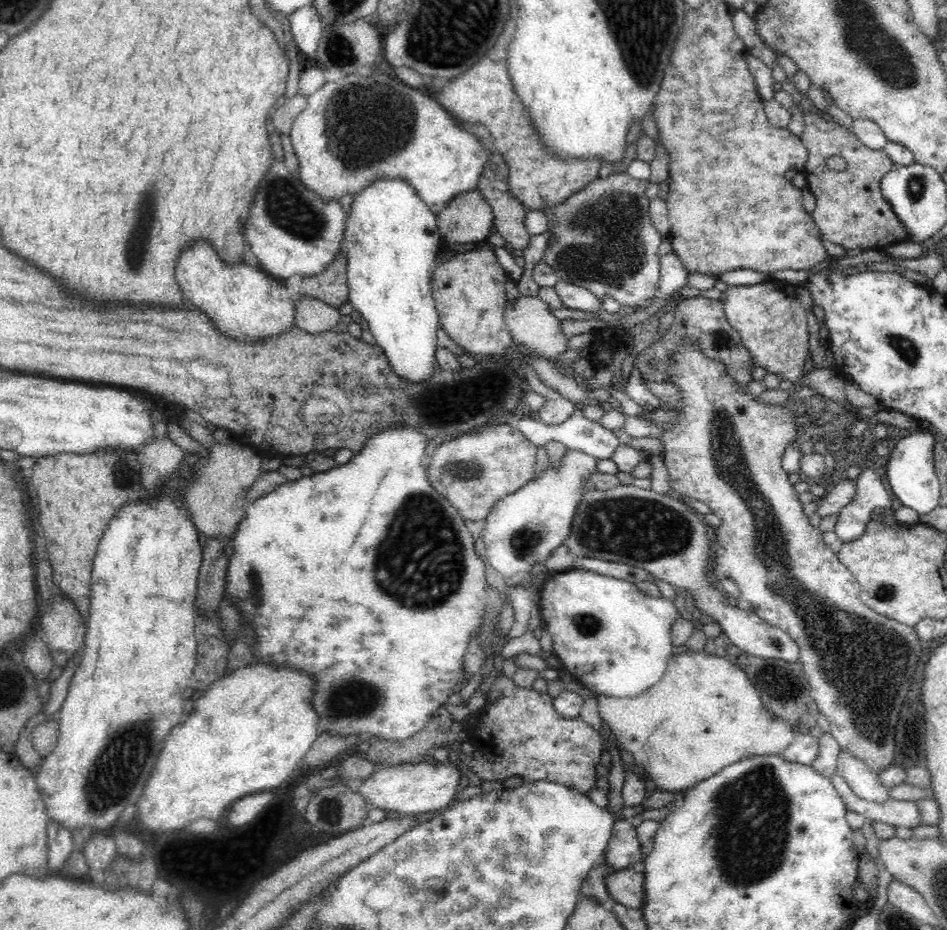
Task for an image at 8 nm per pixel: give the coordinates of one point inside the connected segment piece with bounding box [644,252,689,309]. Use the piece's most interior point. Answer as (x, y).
(673, 275)

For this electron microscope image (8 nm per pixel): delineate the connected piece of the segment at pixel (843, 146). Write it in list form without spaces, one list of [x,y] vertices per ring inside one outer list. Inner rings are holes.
[[[807,113],[803,116],[804,132],[800,137],[808,156],[802,169],[806,187],[816,200],[811,214],[818,232],[827,240],[841,246],[861,250],[882,250],[888,245],[903,241],[906,229],[882,197],[881,178],[893,167],[883,150],[872,151],[862,145],[853,131],[844,131],[822,114]],[[828,156],[842,156],[847,162],[843,172],[830,171],[824,160]]]

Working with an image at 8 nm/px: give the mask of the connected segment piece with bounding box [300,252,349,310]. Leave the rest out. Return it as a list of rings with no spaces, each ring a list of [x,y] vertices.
[[[344,252],[335,256],[326,272],[302,279],[300,295],[302,298],[320,300],[338,309],[349,302],[347,286],[347,264]]]

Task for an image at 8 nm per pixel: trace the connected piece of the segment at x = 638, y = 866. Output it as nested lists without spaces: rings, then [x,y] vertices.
[[[642,860],[632,862],[622,870],[613,871],[604,878],[604,885],[614,902],[626,908],[640,909],[644,902],[644,875]]]

